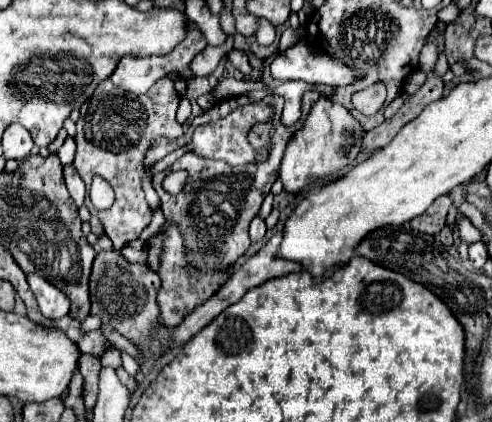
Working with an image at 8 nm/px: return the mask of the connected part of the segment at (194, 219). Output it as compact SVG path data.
M306 91L304 93L302 117L292 127L284 127L280 123L280 113L282 113L282 105L284 105L282 97L274 95L274 97L262 99L262 103L272 105L274 117L270 119L270 123L256 123L252 127L250 143L256 149L270 145L270 153L266 157L266 163L262 161L262 163L252 163L252 165L248 163L242 167L230 167L228 163L222 163L216 159L202 159L200 155L188 151L182 159L178 159L172 165L172 171L180 171L180 169L188 171L186 185L178 195L170 195L162 189L164 173L154 177L154 189L162 199L162 213L166 217L166 221L178 225L182 239L186 243L186 261L192 267L198 267L206 273L220 271L220 267L224 267L224 271L226 271L232 263L236 263L244 255L244 251L250 247L250 239L248 239L250 221L256 217L264 197L270 193L272 183L278 179L284 149L286 149L290 137L294 135L294 131L304 127L304 121L314 105L314 99L320 99L320 97L322 97L320 91Z

